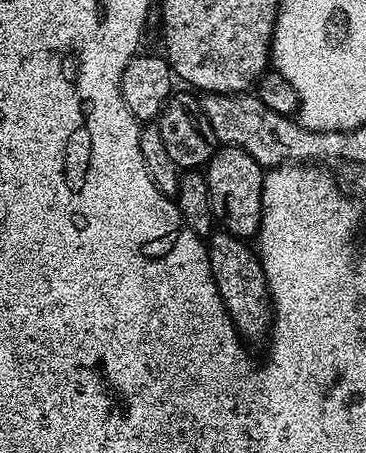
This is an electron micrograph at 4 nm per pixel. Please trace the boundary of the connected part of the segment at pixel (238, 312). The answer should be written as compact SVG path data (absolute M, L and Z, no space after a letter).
M218 230L209 237L206 253L210 259L210 273L218 287L220 298L234 320L243 341L267 339L272 328L272 305L270 303L270 287L264 274L264 266L258 253L250 248L245 239L233 236L231 232Z

